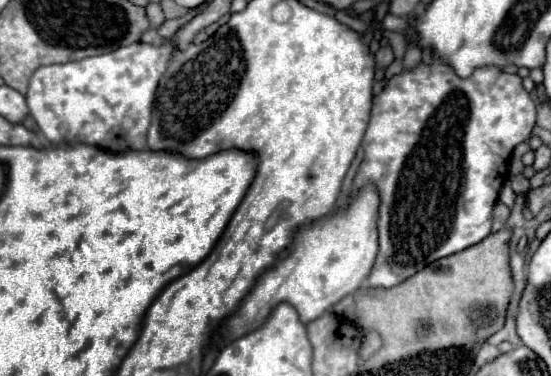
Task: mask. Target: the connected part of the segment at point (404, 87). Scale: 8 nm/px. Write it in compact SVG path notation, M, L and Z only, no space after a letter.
M433 56L431 64L419 62L393 76L383 92L375 96L371 120L361 144L365 158L353 184L355 192L373 182L381 194L379 254L367 284L391 288L423 270L423 266L461 252L489 236L491 210L507 178L507 160L513 148L531 136L535 118L535 102L523 88L521 76L501 72L493 66L477 68L469 78L459 78L449 64Z

